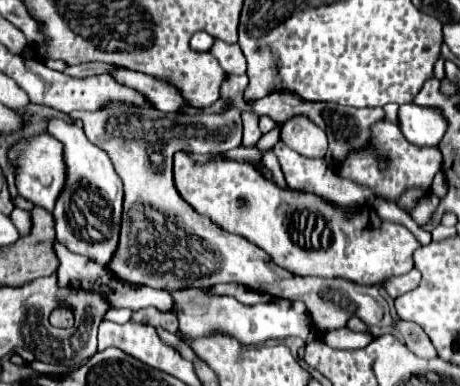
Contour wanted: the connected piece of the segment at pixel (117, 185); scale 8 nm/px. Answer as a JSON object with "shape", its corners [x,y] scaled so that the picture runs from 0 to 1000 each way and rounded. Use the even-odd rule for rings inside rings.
{"shape":[[[111,306],[102,321],[102,347],[137,373],[137,404],[146,425],[146,466],[115,544],[120,611],[154,653],[189,663],[193,674],[207,674],[215,684],[233,684],[254,642],[267,539],[267,477],[233,399],[189,363],[176,321]]]}

